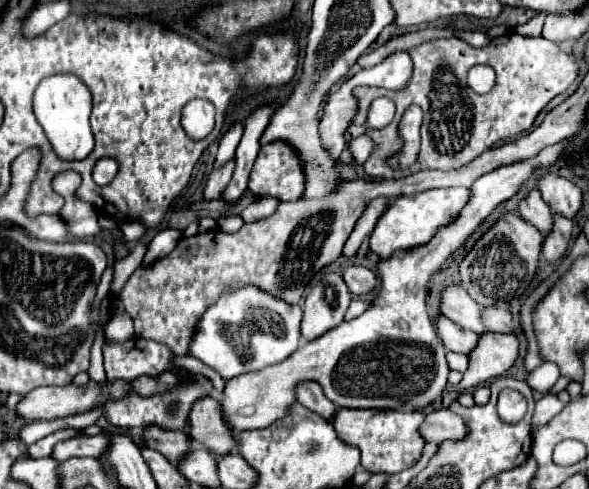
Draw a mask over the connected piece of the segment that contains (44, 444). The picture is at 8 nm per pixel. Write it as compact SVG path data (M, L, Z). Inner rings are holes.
M58 431L58 433L52 433L52 435L36 441L34 445L30 445L30 447L28 447L28 453L30 453L32 457L50 457L56 443L66 441L66 439L70 439L70 437L78 437L78 435L82 435L82 433L78 433L78 431Z

